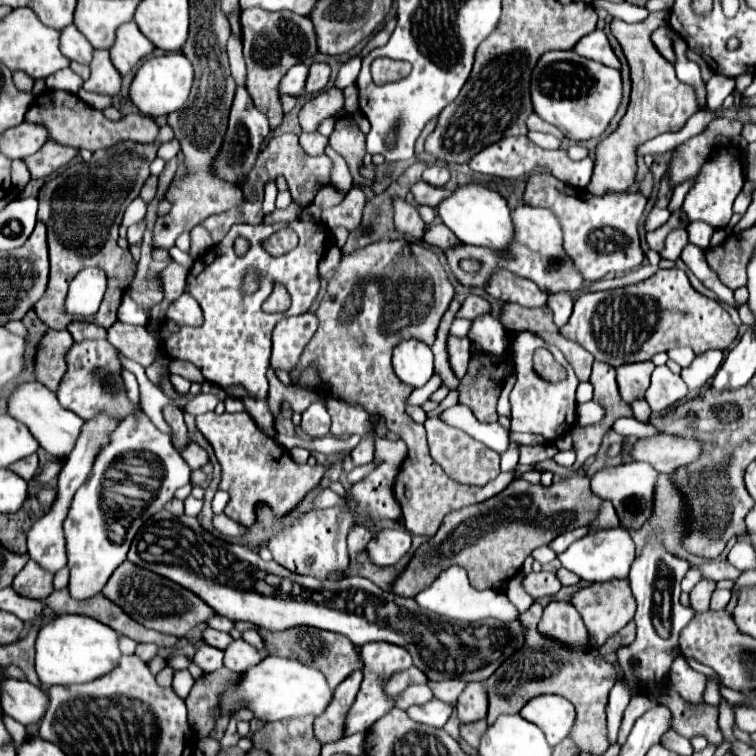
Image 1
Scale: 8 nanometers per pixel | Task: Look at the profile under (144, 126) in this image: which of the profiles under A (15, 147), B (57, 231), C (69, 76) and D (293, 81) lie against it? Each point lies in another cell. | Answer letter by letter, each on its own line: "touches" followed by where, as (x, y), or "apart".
A: touches (41, 124)
B: touches (129, 140)
C: touches (62, 89)
D: apart

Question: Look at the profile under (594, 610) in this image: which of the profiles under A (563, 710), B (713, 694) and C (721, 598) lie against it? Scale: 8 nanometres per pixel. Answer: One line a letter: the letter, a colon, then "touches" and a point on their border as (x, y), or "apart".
A: apart
B: apart
C: apart

